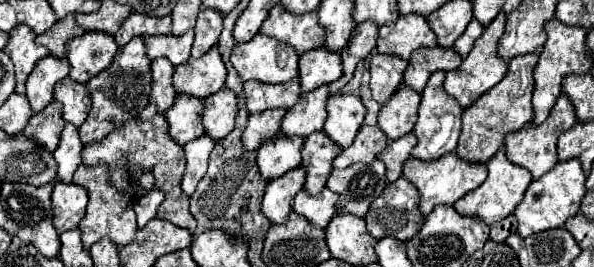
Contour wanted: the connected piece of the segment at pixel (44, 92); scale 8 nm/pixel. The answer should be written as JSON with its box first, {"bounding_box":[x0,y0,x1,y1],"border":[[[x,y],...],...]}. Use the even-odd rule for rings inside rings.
{"bounding_box":[27,55,71,113],"border":[[[53,55],[43,57],[35,65],[35,69],[27,79],[27,99],[35,113],[43,111],[53,101],[53,87],[57,81],[69,75],[69,69],[71,65],[67,63],[65,57],[59,59]]]}

